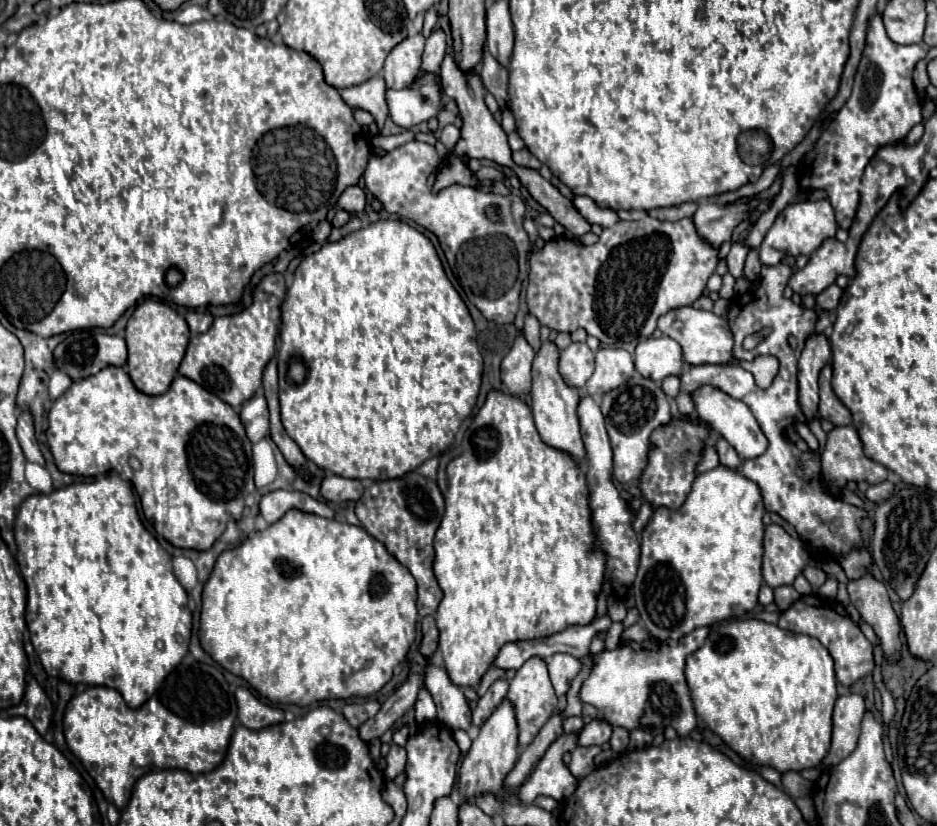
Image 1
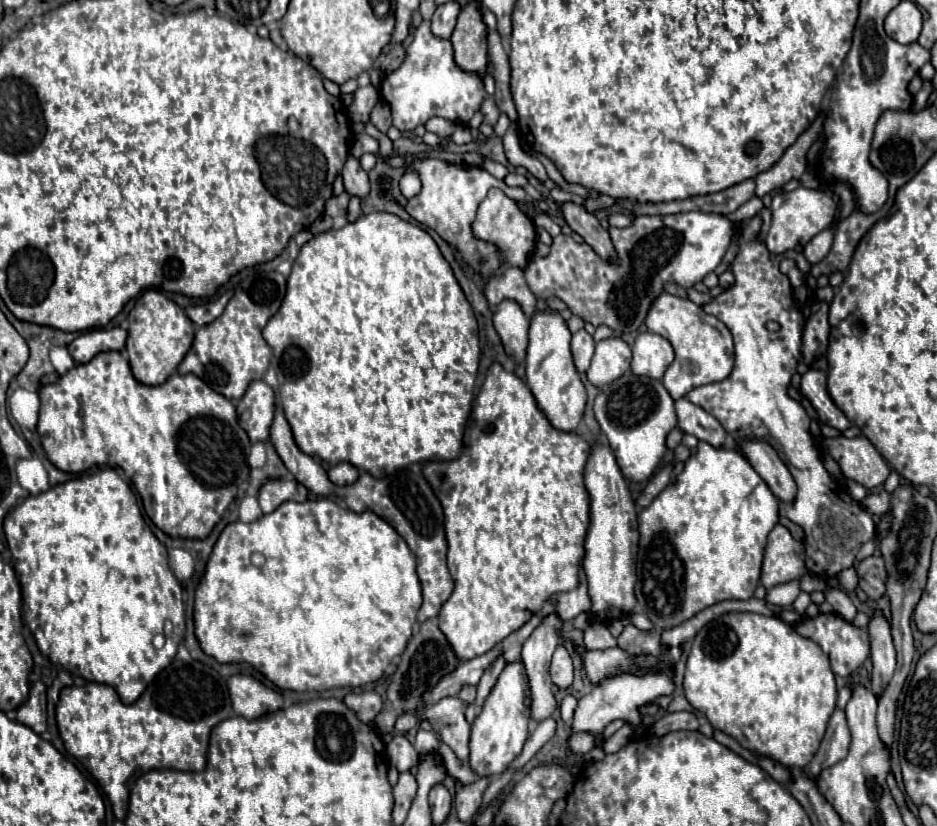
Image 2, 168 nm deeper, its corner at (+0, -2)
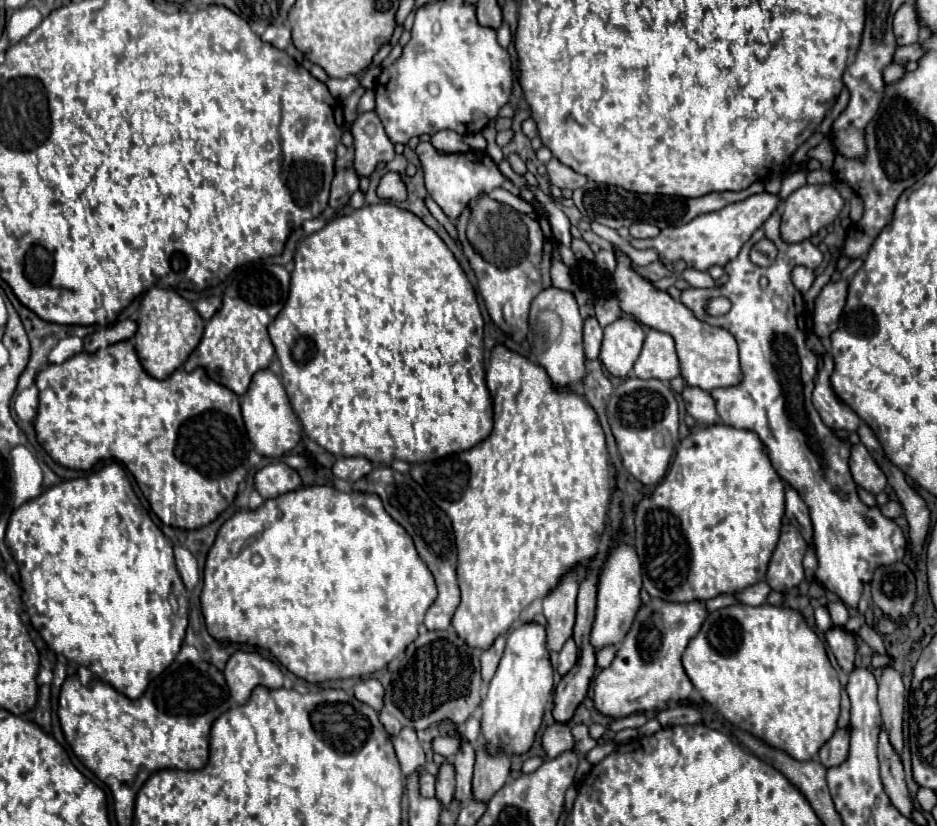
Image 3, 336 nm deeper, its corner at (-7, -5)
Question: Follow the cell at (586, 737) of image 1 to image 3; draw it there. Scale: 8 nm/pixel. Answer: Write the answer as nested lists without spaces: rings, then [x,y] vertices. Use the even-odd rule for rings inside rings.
[[[552,724],[552,726],[548,726],[546,732],[542,734],[542,746],[544,746],[544,750],[550,758],[560,756],[560,752],[574,750],[576,740],[572,736],[570,724]]]

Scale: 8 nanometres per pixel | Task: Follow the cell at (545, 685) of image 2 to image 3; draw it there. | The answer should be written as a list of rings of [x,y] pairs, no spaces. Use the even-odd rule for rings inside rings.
[[[568,572],[560,584],[544,598],[546,624],[546,648],[560,652],[564,642],[572,638],[572,626],[576,616],[576,594],[578,594],[578,572]]]

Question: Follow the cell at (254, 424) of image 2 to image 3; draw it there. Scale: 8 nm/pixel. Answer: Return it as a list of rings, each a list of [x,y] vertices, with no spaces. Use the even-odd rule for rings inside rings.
[[[262,370],[254,374],[248,392],[242,396],[242,416],[248,430],[248,438],[252,440],[254,450],[260,456],[280,458],[286,452],[294,450],[300,442],[300,430],[302,430],[300,420],[292,412],[286,390],[272,370]]]

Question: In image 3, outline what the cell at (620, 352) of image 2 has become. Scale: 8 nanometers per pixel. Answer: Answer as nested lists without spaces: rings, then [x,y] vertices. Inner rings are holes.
[[[618,318],[604,328],[604,342],[600,350],[602,366],[618,378],[630,374],[644,344],[644,332],[632,318]]]

